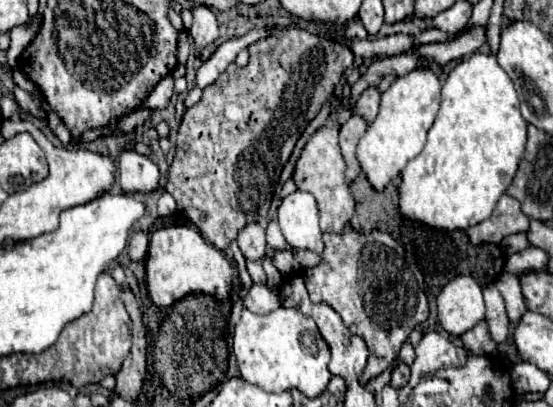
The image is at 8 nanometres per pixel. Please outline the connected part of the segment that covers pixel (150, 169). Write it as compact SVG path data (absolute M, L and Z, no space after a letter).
M124 151L118 159L118 183L124 193L152 193L160 185L160 169L146 155Z

